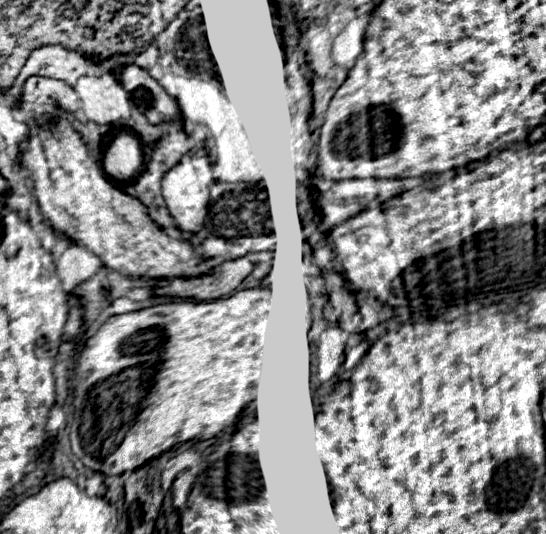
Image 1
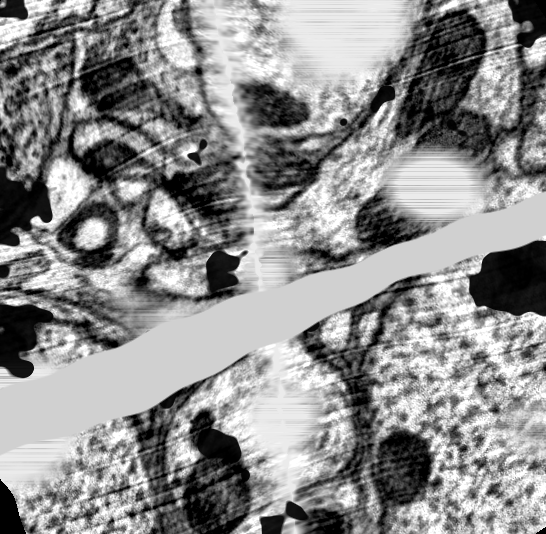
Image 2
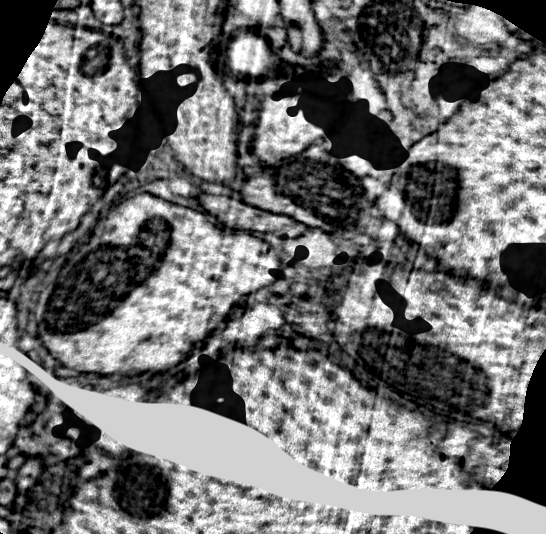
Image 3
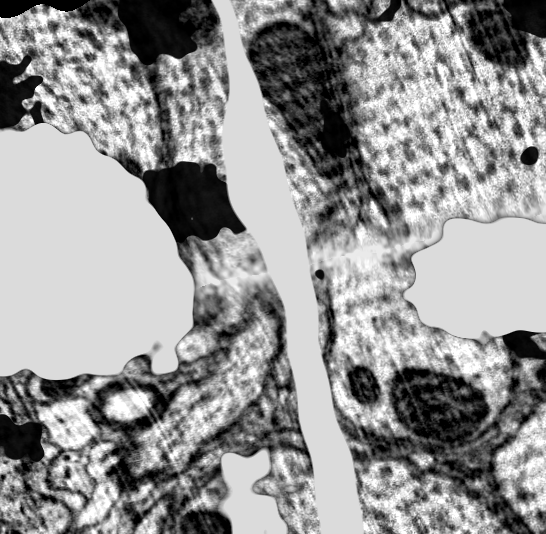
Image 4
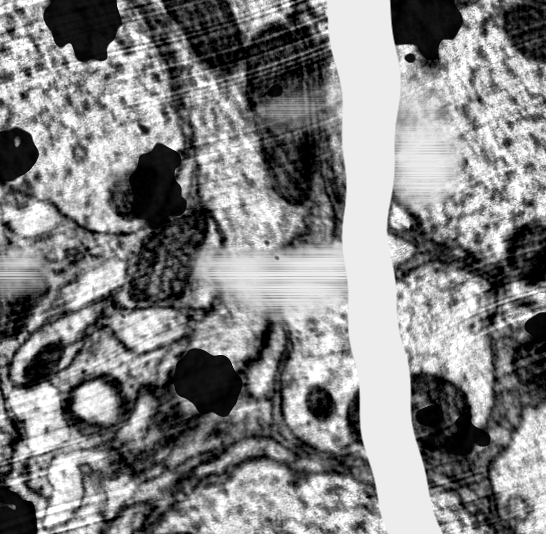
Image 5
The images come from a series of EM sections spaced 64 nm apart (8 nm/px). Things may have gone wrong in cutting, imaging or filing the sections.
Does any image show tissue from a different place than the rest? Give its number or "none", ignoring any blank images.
none

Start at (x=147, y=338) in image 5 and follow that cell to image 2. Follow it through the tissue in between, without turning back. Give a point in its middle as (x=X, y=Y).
(x=165, y=220)

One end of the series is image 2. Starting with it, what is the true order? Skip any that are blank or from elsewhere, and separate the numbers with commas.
2, 5, 4, 1, 3

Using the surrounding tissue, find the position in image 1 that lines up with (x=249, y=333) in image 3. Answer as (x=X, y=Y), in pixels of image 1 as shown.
(x=335, y=367)

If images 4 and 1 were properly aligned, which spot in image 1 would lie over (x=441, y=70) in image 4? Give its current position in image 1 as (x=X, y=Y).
(x=480, y=426)

